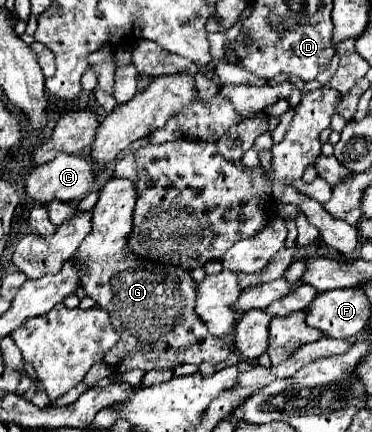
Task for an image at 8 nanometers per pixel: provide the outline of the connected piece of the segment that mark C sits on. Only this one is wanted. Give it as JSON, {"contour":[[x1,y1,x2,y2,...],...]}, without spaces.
{"contour":[[60,152,54,160,32,168,26,178,26,194,38,204,46,204,52,198,64,202,82,200,90,192,92,180,92,160]]}

